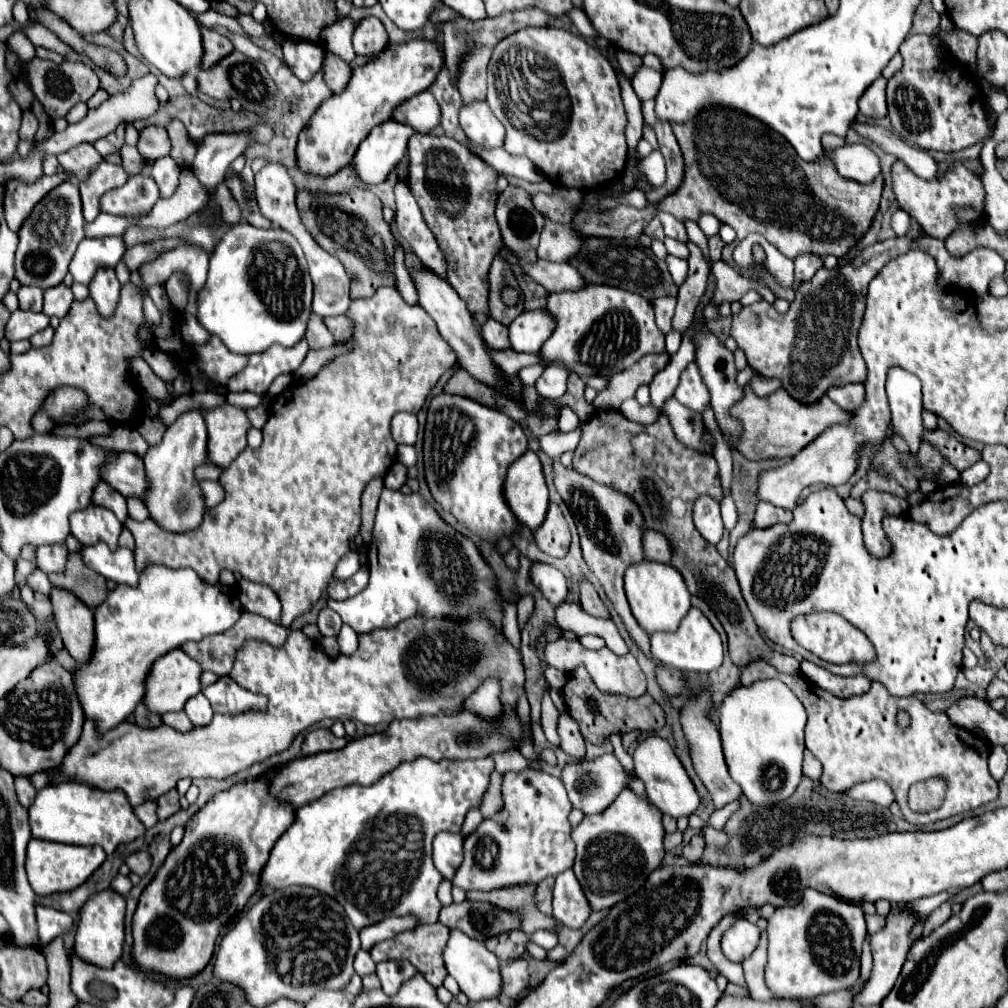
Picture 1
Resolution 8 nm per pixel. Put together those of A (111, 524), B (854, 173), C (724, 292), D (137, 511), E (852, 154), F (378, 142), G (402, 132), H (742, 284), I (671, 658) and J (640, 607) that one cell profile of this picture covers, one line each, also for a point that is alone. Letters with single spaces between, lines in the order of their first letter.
A
B E
C H
D
F G
I
J

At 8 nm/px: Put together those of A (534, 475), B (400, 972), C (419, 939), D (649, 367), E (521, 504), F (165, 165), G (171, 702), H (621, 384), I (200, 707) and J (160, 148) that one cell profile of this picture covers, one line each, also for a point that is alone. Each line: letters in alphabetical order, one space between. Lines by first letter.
A E
B
C
D H
F
G
I
J

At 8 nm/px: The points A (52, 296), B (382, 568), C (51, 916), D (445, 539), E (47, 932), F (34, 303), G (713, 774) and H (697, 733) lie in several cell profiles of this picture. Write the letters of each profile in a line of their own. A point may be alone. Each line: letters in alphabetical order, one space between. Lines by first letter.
A
B D
C E
F
G H

